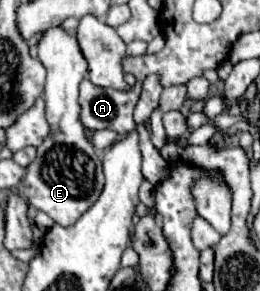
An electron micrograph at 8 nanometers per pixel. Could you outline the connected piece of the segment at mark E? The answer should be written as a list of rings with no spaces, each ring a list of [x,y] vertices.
[[[60,24],[44,30],[44,36],[38,42],[38,58],[48,72],[44,100],[46,100],[46,118],[52,126],[52,132],[38,146],[34,162],[26,168],[26,178],[22,180],[24,196],[34,208],[46,212],[56,224],[70,226],[98,200],[104,188],[102,162],[96,156],[94,146],[86,140],[84,126],[78,120],[80,114],[78,86],[84,74],[88,72],[88,62],[78,46],[76,34],[64,30]]]

